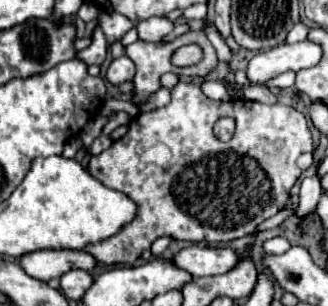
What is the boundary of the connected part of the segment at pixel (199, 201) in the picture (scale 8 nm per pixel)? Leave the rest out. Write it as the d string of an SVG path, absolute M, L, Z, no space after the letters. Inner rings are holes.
M178 82L172 88L172 102L168 106L152 112L142 112L140 116L132 118L128 132L120 140L112 142L112 146L102 154L90 158L90 174L108 188L132 198L138 204L138 216L122 232L98 244L90 244L84 250L102 264L134 264L142 256L142 252L164 234L190 242L230 242L234 238L252 234L258 224L286 206L290 190L300 176L296 158L302 152L312 152L312 148L312 134L308 130L306 118L292 106L268 106L250 100L212 100L204 96L198 86ZM224 116L236 120L234 136L228 142L220 142L212 130L214 122ZM156 144L166 146L166 150L170 152L166 156L166 164L144 162L142 156Z

